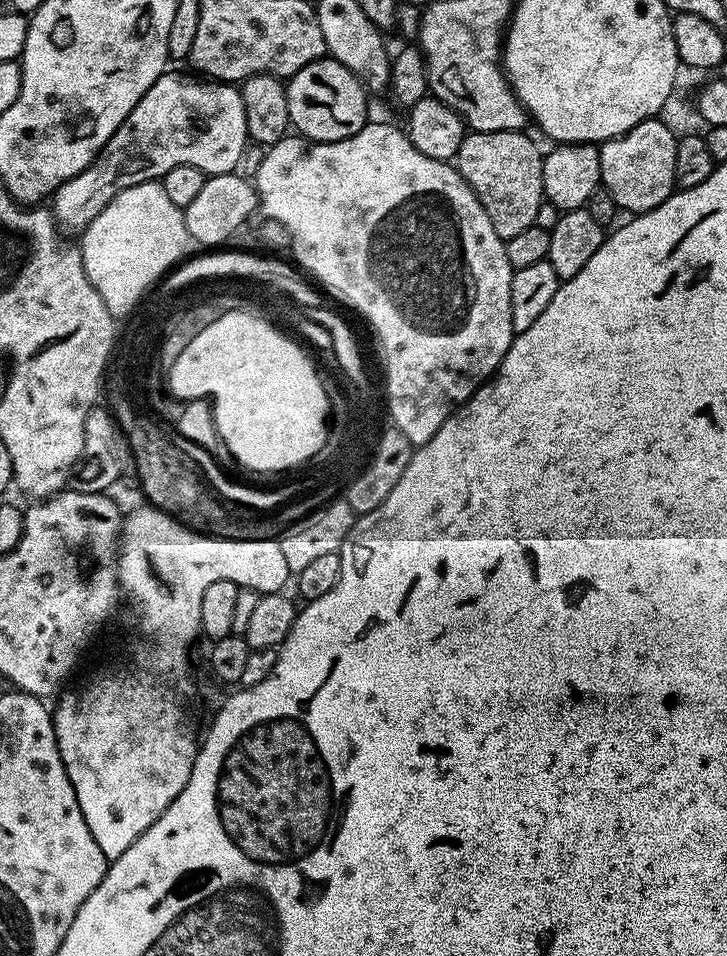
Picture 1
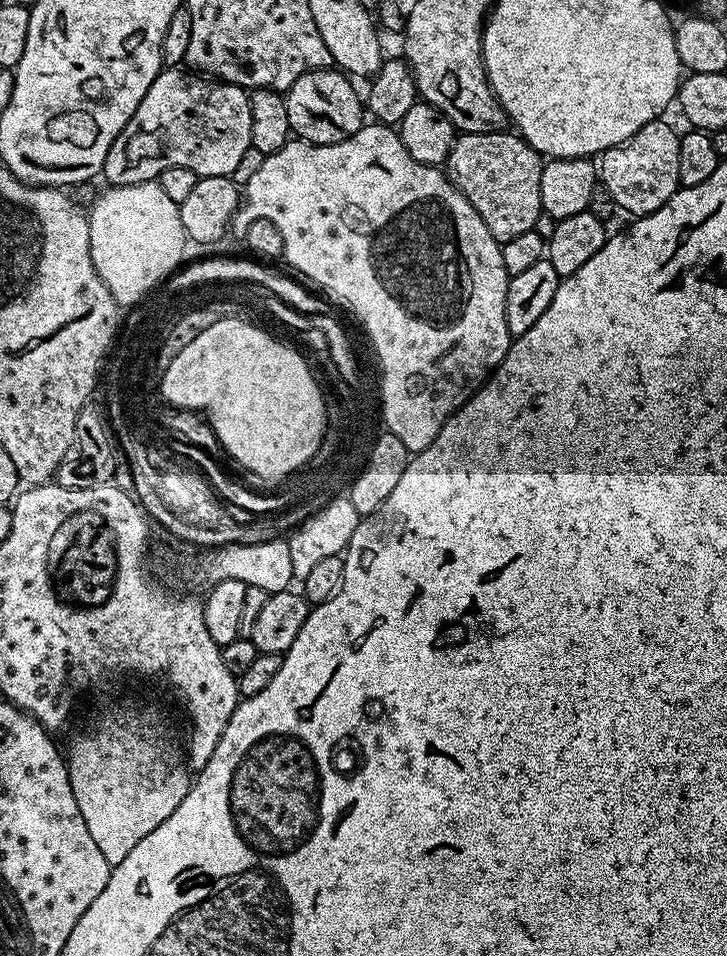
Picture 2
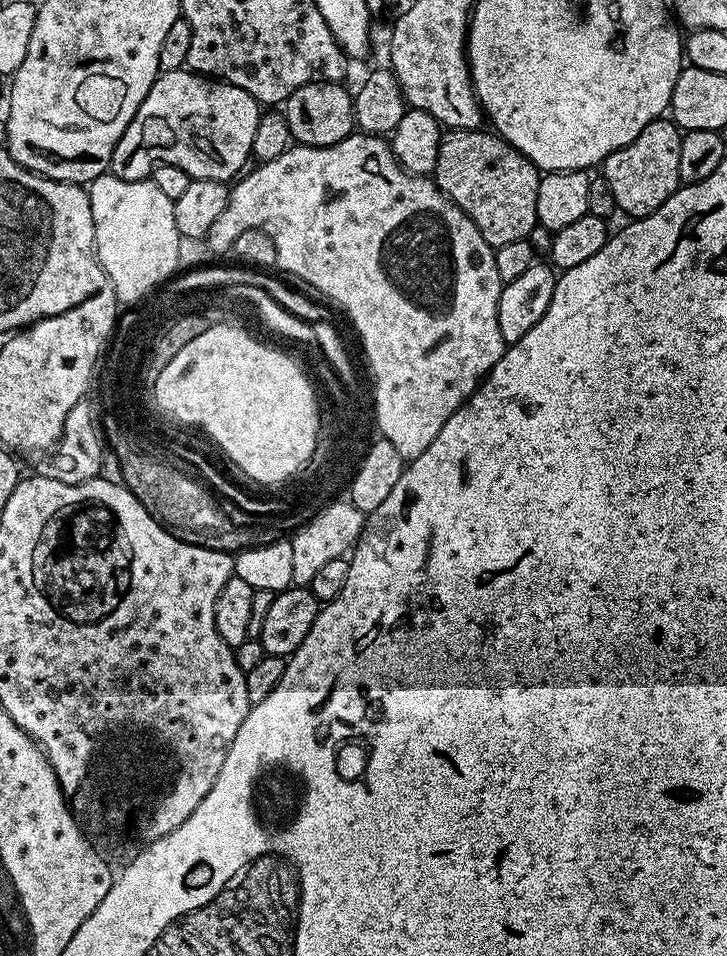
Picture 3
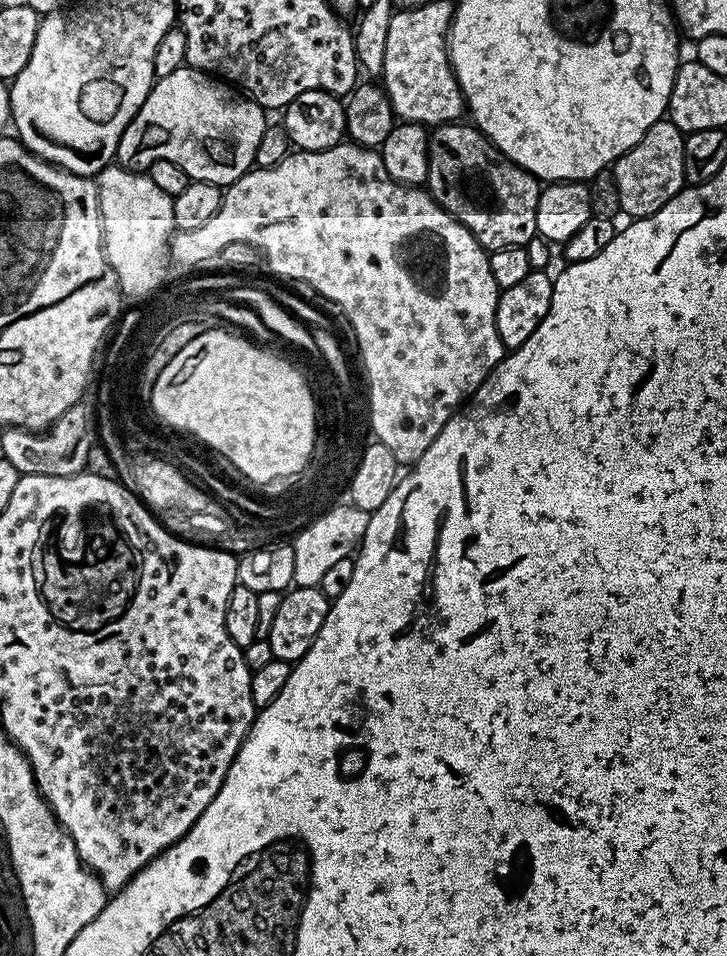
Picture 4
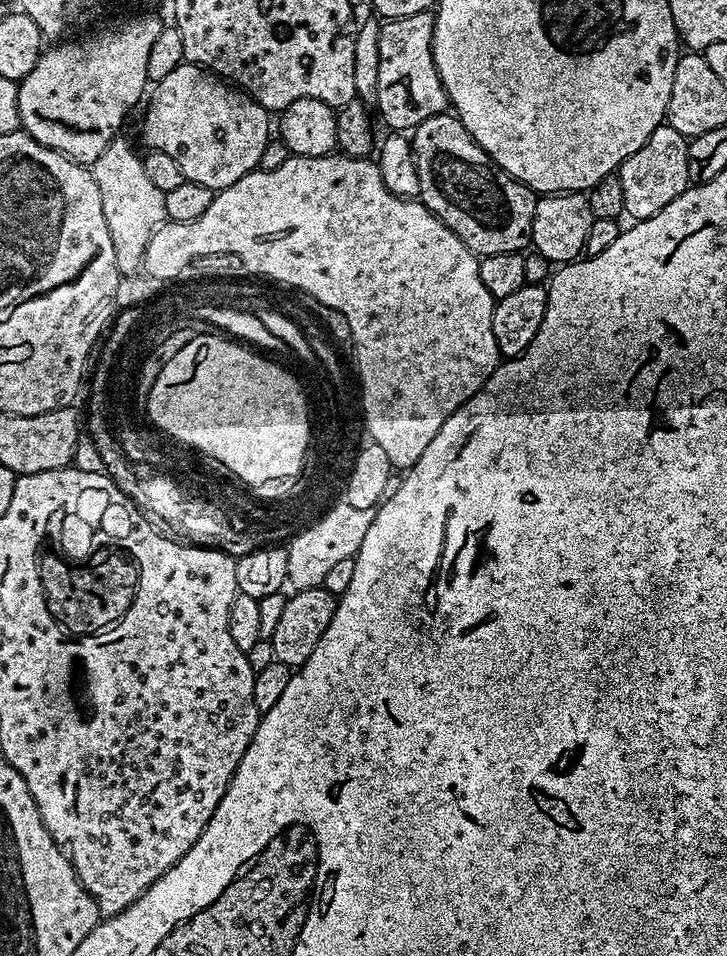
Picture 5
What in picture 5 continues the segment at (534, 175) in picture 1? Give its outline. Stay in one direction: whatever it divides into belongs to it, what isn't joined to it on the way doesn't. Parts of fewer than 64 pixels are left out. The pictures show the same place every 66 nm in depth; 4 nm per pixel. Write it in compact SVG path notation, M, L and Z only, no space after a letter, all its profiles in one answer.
M451 111L434 114L434 118L426 118L418 127L411 129L410 139L414 166L418 170L419 201L428 207L476 257L489 256L490 254L510 254L511 252L523 253L529 247L534 226L534 210L538 199L537 193L518 182L506 170L502 170L472 140L472 135L462 126L462 122Z

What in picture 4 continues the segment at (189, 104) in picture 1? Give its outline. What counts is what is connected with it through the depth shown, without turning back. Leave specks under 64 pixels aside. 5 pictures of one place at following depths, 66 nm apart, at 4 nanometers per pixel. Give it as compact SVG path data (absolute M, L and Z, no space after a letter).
M185 66L153 83L146 102L142 102L138 114L134 114L130 126L126 126L118 142L115 163L129 172L147 173L154 162L174 162L174 166L182 166L182 170L186 170L189 181L201 180L227 186L252 171L258 154L258 142L262 142L262 134L269 126L264 116L266 109L241 94L233 85Z

